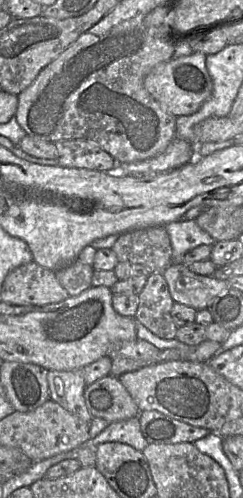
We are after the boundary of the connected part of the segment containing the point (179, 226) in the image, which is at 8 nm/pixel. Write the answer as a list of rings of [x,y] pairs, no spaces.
[[[182,219],[165,225],[173,256],[171,265],[182,264],[184,256],[200,245],[213,245],[214,239],[199,227],[196,219]]]

